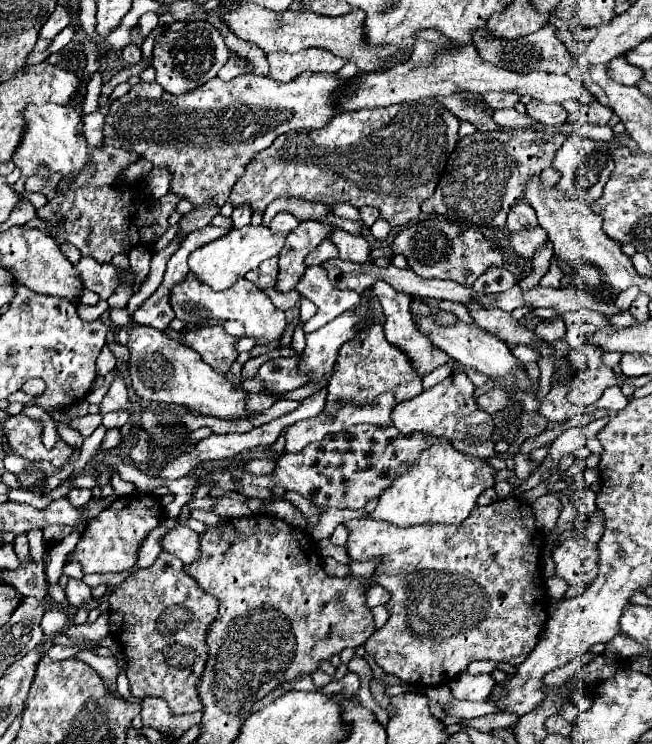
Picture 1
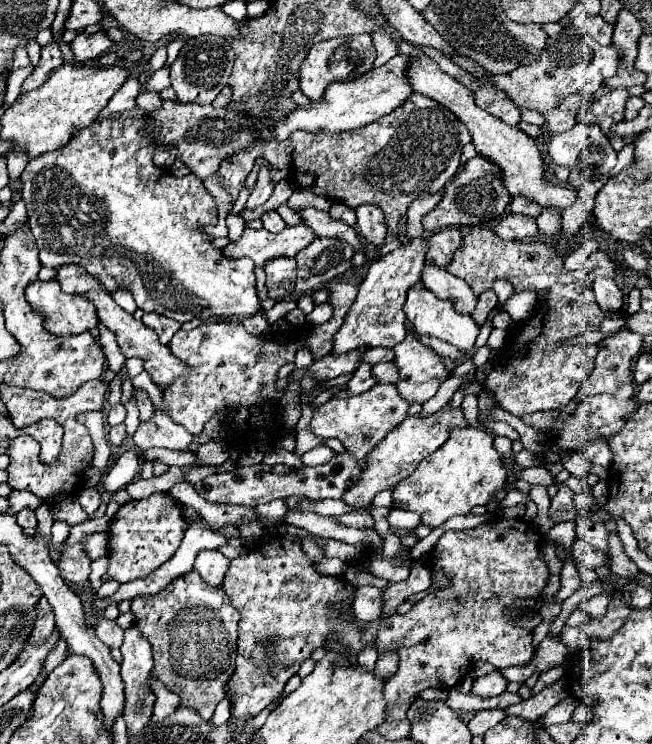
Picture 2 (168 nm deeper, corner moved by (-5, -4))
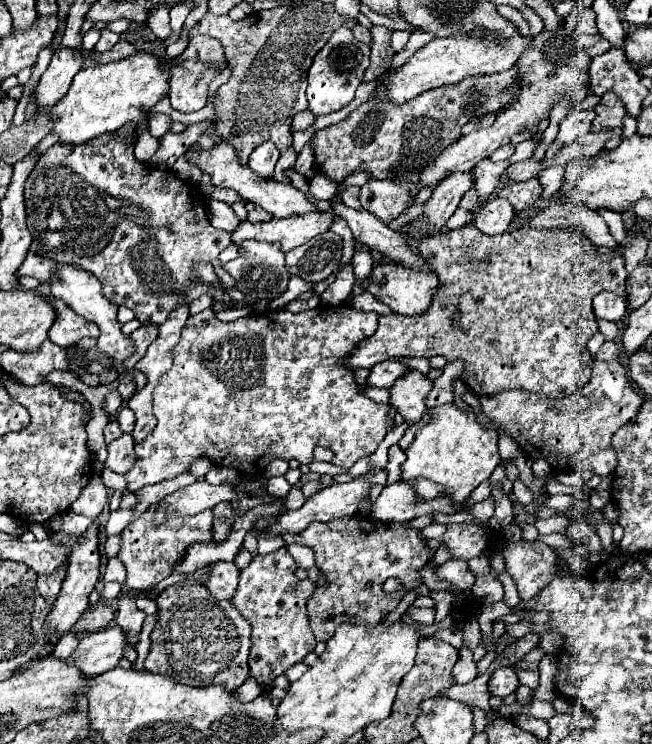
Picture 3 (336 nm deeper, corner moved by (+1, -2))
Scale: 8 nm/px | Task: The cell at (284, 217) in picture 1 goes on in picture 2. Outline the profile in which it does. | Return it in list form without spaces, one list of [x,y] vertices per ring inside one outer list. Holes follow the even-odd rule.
[[[264,211],[260,221],[262,221],[262,227],[266,227],[272,233],[278,233],[278,231],[282,231],[286,227],[286,223],[282,221],[282,217],[276,211]]]

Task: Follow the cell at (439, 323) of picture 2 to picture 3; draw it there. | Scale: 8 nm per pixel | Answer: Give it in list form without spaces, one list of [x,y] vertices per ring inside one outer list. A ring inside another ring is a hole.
[[[380,259],[372,273],[374,279],[384,283],[378,287],[378,299],[398,315],[424,315],[438,293],[438,277],[434,273],[410,271],[390,259]]]

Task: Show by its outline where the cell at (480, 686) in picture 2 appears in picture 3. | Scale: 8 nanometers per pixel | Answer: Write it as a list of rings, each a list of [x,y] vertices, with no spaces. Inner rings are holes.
[[[512,667],[496,669],[488,681],[490,695],[498,695],[498,697],[506,697],[506,695],[514,693],[516,687],[518,687],[518,677]]]

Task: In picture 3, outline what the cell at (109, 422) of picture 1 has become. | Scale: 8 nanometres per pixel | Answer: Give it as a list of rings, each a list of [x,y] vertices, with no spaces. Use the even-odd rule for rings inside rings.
[[[112,391],[106,399],[104,399],[104,411],[112,417],[118,413],[118,409],[122,407],[122,397],[118,395],[118,391]]]

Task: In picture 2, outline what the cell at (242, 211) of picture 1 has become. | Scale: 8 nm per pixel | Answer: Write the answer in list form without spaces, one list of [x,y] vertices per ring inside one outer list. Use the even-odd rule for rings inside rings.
[[[260,167],[260,171],[258,171],[258,181],[256,181],[256,185],[254,185],[254,191],[252,191],[246,207],[260,207],[260,205],[264,205],[264,203],[270,199],[272,189],[274,189],[274,181],[272,181],[270,171],[268,171],[266,167]]]

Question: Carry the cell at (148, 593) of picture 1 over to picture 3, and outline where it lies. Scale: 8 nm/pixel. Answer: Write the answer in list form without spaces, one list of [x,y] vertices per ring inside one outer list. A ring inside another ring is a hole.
[[[184,579],[178,585],[164,589],[158,599],[158,621],[150,635],[150,653],[144,661],[144,667],[150,673],[162,673],[176,683],[190,687],[208,687],[210,683],[222,683],[226,691],[238,689],[248,679],[248,651],[250,651],[250,623],[240,615],[240,611],[230,601],[220,601],[210,595],[210,591],[198,581]]]

